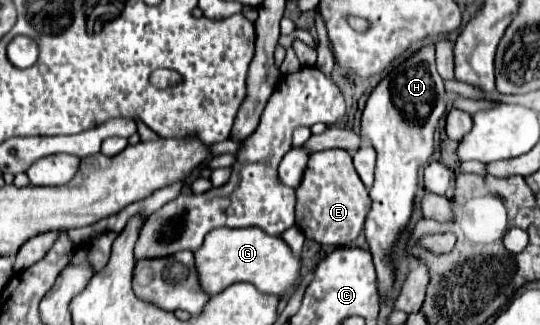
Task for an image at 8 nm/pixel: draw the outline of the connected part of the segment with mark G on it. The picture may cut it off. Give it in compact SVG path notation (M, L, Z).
M214 228L212 232L206 234L204 244L194 252L194 262L196 262L200 286L202 286L204 294L208 294L208 296L222 292L230 284L250 282L264 294L278 294L278 296L286 298L296 290L294 282L298 282L298 272L300 272L300 258L296 258L292 254L288 244L280 236L264 234L260 228Z

